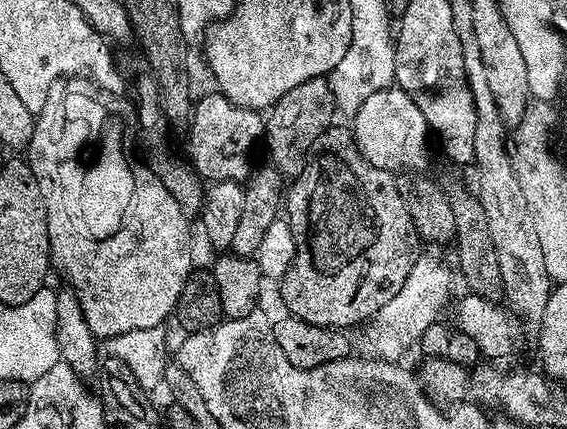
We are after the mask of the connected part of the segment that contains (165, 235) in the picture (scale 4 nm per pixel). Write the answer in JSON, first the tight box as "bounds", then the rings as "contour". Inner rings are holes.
{"bounds":[28,91,192,338],"contour":[[[51,91],[46,105],[37,113],[28,149],[30,169],[44,185],[49,204],[46,217],[50,263],[70,283],[67,284],[69,291],[76,294],[80,310],[84,312],[84,322],[88,322],[88,330],[92,330],[96,338],[159,327],[163,323],[161,320],[177,309],[180,290],[184,290],[184,282],[192,271],[188,218],[180,206],[176,206],[176,198],[172,198],[157,180],[139,179],[139,186],[148,188],[148,224],[142,224],[148,228],[128,226],[106,243],[92,244],[92,256],[82,256],[81,226],[77,211],[71,208],[72,188],[54,188],[60,160],[71,155],[71,150],[64,144],[65,120],[63,93]]]}

